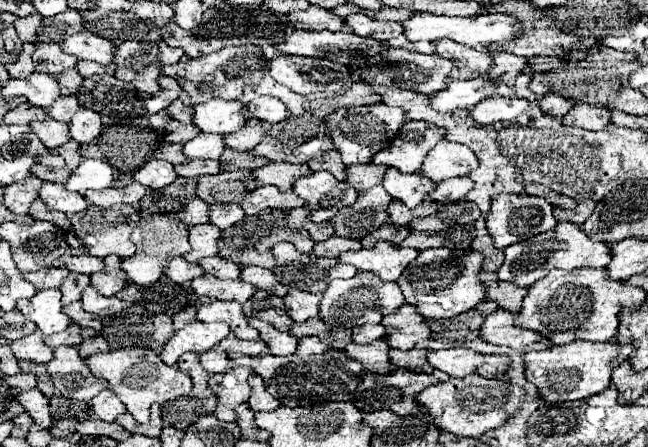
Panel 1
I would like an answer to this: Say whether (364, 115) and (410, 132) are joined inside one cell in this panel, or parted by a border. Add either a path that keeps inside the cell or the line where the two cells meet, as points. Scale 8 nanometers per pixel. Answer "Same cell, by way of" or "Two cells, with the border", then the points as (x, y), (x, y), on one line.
Two cells, with the border (371, 163), (372, 158), (380, 150), (388, 146), (407, 121)

